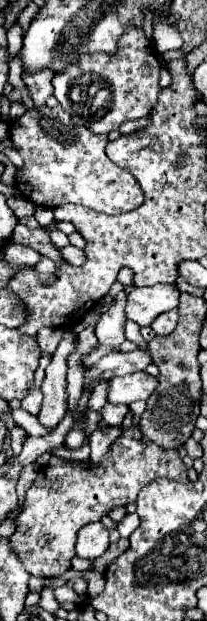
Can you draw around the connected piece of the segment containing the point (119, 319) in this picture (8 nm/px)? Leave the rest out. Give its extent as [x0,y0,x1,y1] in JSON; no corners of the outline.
[84,291,126,367]

